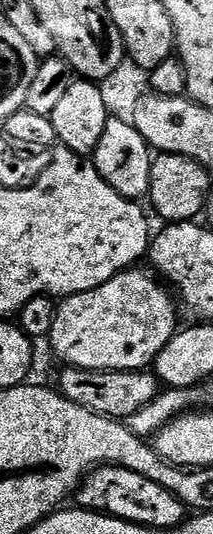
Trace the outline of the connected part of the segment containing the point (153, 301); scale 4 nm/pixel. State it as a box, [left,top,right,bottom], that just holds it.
[47,266,179,372]

